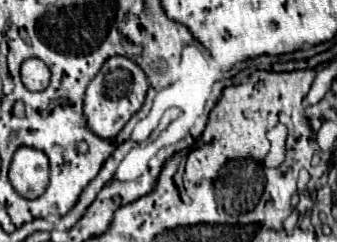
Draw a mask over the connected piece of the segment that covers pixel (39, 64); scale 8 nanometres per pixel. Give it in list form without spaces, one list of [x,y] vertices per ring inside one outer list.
[[[38,58],[24,60],[22,68],[20,68],[20,76],[22,76],[22,84],[28,90],[44,90],[48,86],[48,82],[50,82],[48,66]]]

